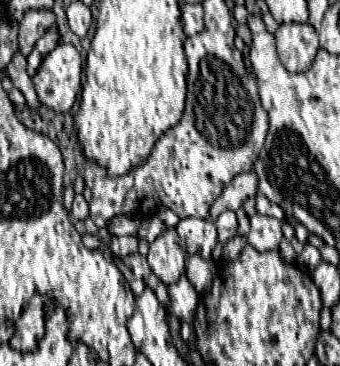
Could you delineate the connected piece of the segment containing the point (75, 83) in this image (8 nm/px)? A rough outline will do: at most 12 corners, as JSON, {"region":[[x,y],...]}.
{"region":[[58,44],[32,78],[38,100],[70,112],[82,58]]}

